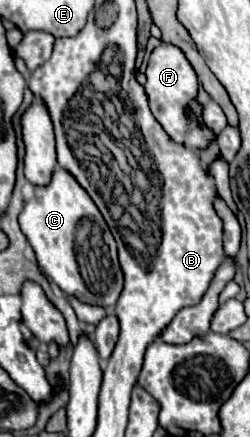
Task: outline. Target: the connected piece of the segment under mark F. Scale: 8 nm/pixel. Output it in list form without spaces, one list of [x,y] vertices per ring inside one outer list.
[[[160,44],[152,50],[150,60],[148,60],[148,68],[146,68],[146,96],[148,96],[148,104],[150,110],[154,114],[154,118],[162,124],[162,128],[168,132],[168,136],[174,142],[186,144],[190,148],[204,148],[208,146],[208,142],[214,138],[214,134],[208,128],[200,128],[196,124],[196,116],[194,112],[186,112],[186,108],[194,102],[196,92],[198,92],[198,78],[196,72],[192,70],[190,62],[184,58],[184,52],[178,46],[172,44]]]

